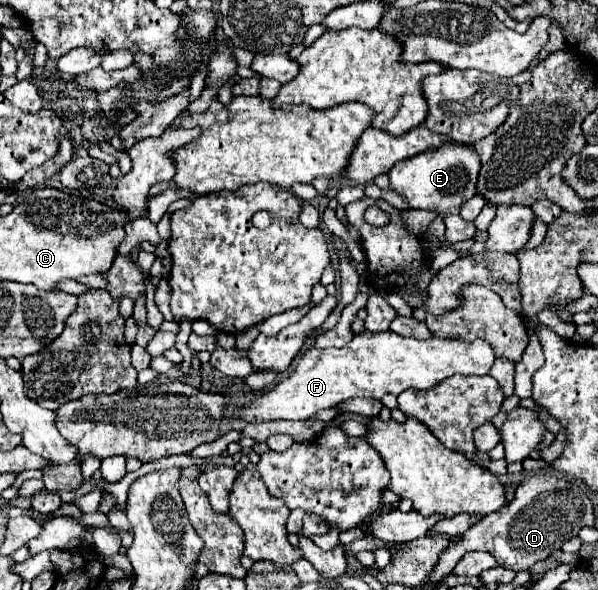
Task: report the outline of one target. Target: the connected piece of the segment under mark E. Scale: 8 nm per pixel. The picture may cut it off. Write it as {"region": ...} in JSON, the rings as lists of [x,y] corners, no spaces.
{"region":[[[442,145],[440,149],[424,151],[416,157],[398,161],[388,177],[390,177],[390,189],[398,195],[402,195],[410,209],[424,209],[434,211],[436,215],[452,215],[460,211],[460,205],[466,203],[470,197],[476,195],[476,179],[480,171],[480,159],[476,157],[476,151],[470,145]]]}

